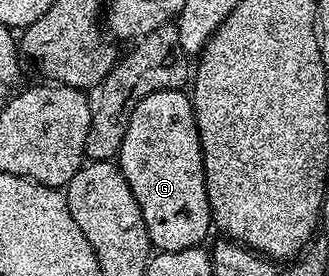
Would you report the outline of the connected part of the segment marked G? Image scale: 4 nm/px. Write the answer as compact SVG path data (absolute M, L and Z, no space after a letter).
M183 89L157 91L137 103L119 148L117 164L129 183L129 191L133 191L133 199L137 199L137 207L141 207L156 250L172 253L204 244L213 222L195 112Z

